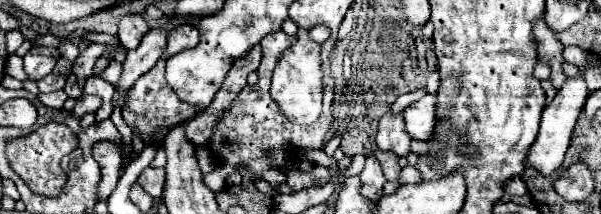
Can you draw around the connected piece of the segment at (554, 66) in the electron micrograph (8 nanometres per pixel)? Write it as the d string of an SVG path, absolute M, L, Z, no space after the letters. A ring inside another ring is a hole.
M536 20L534 22L534 36L538 36L538 60L546 60L550 64L550 82L554 88L562 88L562 80L566 80L564 72L562 72L562 44L558 40L558 36L546 26L544 20Z

